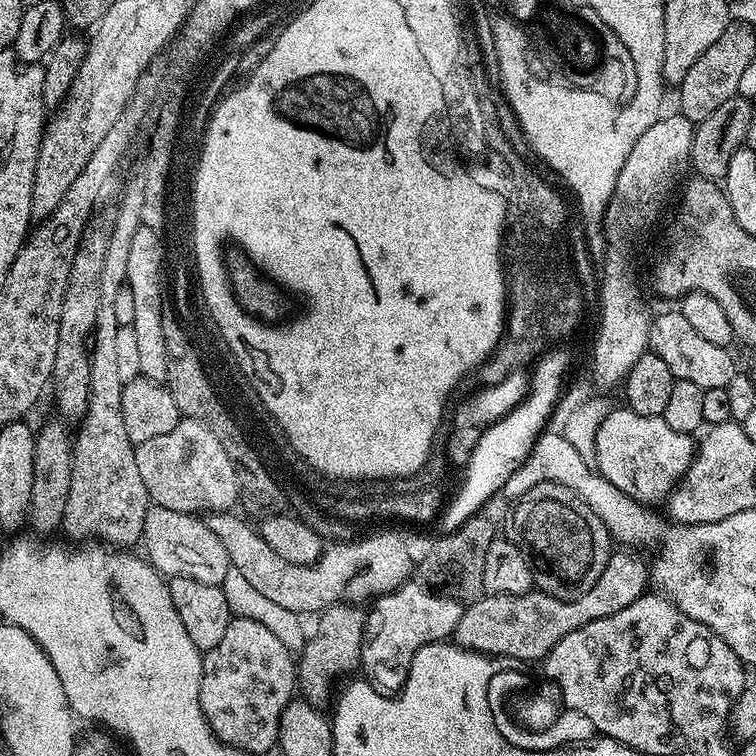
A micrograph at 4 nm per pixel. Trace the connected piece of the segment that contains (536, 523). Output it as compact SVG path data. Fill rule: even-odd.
M542 482L534 490L526 490L520 500L511 505L506 539L514 542L528 559L532 582L539 591L559 600L573 600L590 590L614 551L614 541L607 526L566 486Z

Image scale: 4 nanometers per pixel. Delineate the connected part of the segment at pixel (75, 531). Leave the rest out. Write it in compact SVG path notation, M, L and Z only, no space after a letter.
M109 233L106 258L102 262L102 278L100 289L102 290L102 303L98 306L98 318L94 339L90 344L90 386L88 387L88 413L79 421L80 433L75 433L72 446L72 473L70 474L70 494L66 498L66 514L62 532L69 536L72 542L100 541L124 550L129 546L141 543L144 534L146 514L150 507L150 501L146 494L146 486L138 475L138 462L136 461L136 445L130 442L130 434L126 434L126 422L122 418L122 390L124 383L118 378L116 369L116 335L121 328L114 318L114 298L117 297L120 288L126 284L126 262L130 258L130 250L123 244L121 237L116 233Z

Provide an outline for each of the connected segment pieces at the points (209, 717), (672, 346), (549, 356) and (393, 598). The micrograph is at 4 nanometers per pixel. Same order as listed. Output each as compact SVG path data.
M235 617L230 622L230 626L226 626L226 634L218 642L218 646L214 646L209 652L203 653L204 665L202 666L202 682L200 683L200 705L202 712L208 724L212 728L212 732L223 743L228 744L231 748L240 748L245 754L252 752L268 752L277 747L280 739L280 719L282 718L282 710L286 710L286 706L293 700L294 693L298 688L298 664L294 659L293 649L282 646L282 642L267 626L262 626L262 622L254 622L254 618Z
M679 310L672 312L664 312L660 317L656 316L649 326L650 334L648 335L648 346L651 351L658 354L658 358L662 358L662 362L666 362L666 366L670 366L673 376L678 380L686 382L694 382L694 386L699 388L724 388L730 382L730 378L734 378L738 371L738 365L732 361L731 351L722 346L714 346L714 342L706 342L706 338L702 338L690 327L690 322L686 322L686 318L682 318Z
M560 347L547 349L541 355L543 357L537 362L532 374L528 396L509 413L507 411L500 419L487 425L477 437L478 442L476 444L475 441L464 468L464 480L439 517L438 523L440 522L440 530L443 533L458 529L470 517L477 515L496 492L498 494L503 489L510 474L528 457L537 437L547 427L546 422L562 394L572 364L571 354Z
M409 582L388 592L385 596L375 597L371 601L364 618L364 641L360 647L359 667L364 672L369 684L377 692L383 692L385 696L396 696L404 683L408 681L408 671L416 657L416 651L427 644L438 644L447 641L455 633L458 626L458 618L462 618L465 605L451 594L435 596L428 588L420 584Z

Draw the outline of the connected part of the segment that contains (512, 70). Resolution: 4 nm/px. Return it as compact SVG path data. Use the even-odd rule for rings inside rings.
M624 40L624 44L632 48L636 68L640 68L640 92L636 92L632 108L624 108L624 112L612 112L604 100L596 100L596 96L588 96L588 92L554 88L547 79L539 80L532 76L530 64L520 64L520 58L500 72L500 83L507 84L506 89L517 111L526 117L529 137L535 141L536 148L568 177L585 204L587 217L593 222L607 213L626 157L630 150L634 150L634 142L638 142L638 138L642 138L642 134L646 134L646 130L650 130L650 126L660 119L660 107L664 104L666 85L660 54L665 55L666 50L638 48L634 46L634 40Z

